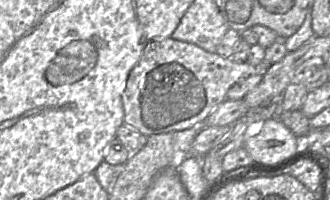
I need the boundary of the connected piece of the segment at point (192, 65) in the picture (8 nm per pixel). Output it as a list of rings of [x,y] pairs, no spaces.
[[[171,36],[150,42],[126,82],[122,95],[124,123],[145,136],[189,129],[197,123],[202,123],[226,99],[232,85],[250,75],[262,74],[267,66],[266,63],[252,65],[248,62],[236,62],[216,52],[208,52],[195,44],[175,40]]]

